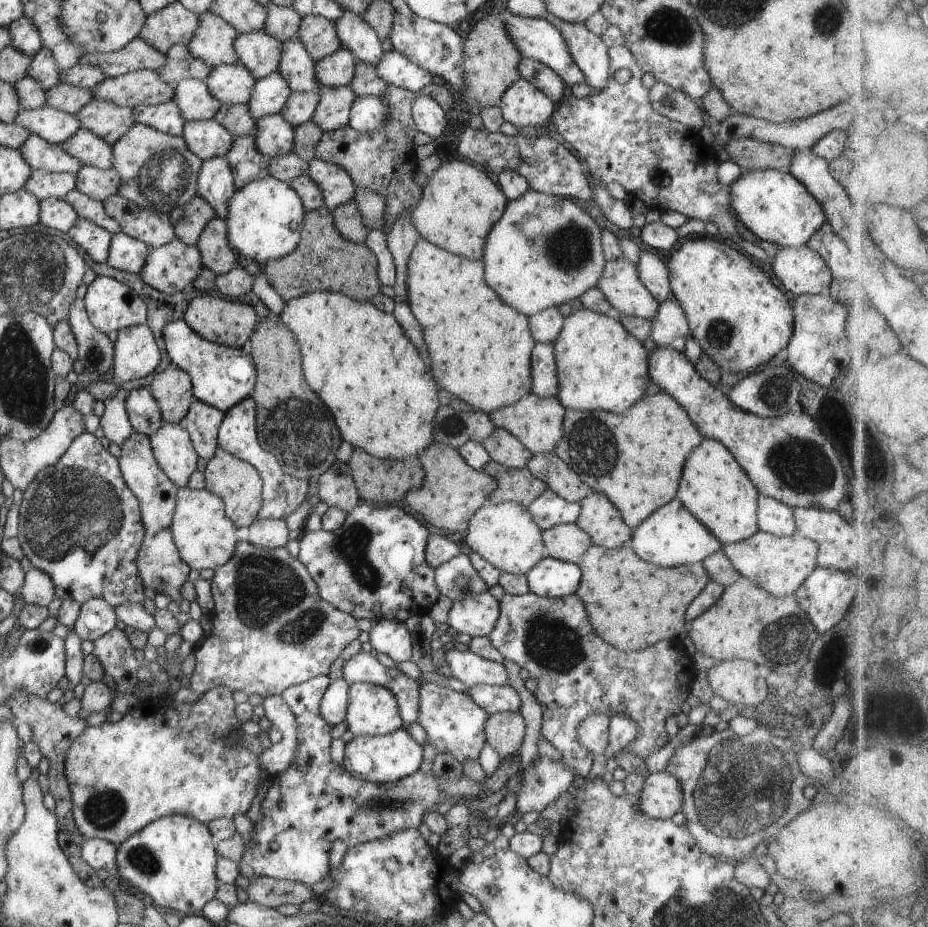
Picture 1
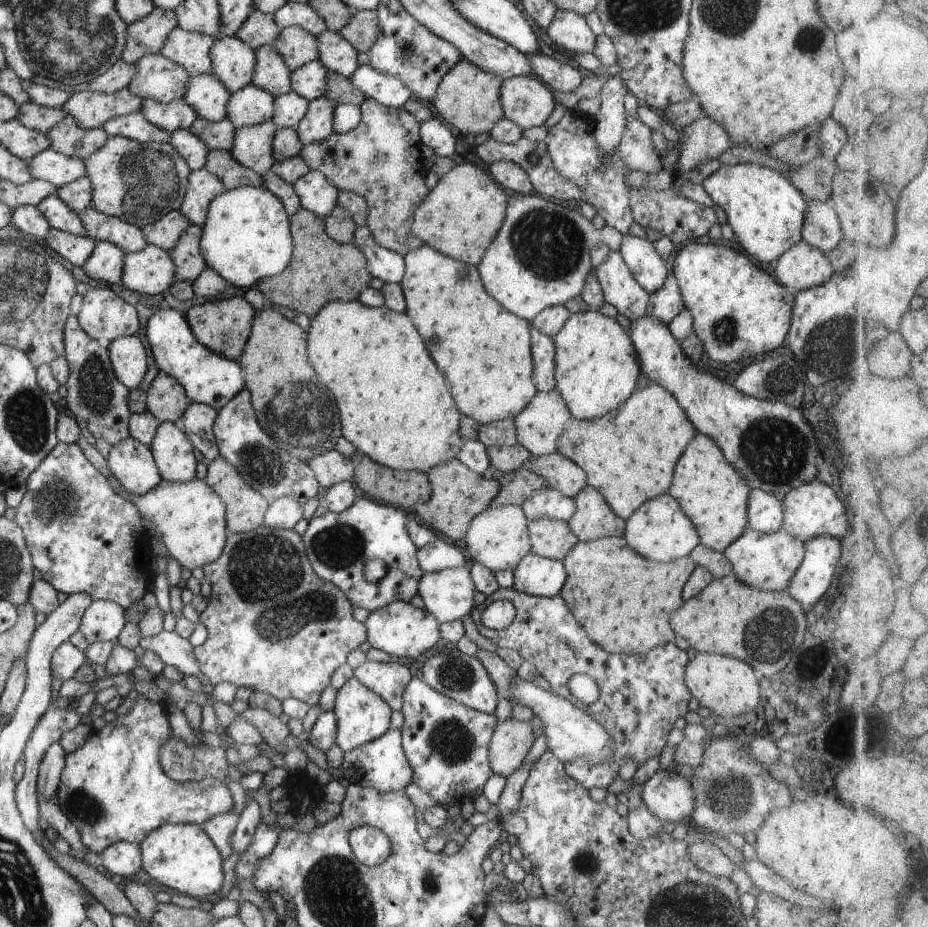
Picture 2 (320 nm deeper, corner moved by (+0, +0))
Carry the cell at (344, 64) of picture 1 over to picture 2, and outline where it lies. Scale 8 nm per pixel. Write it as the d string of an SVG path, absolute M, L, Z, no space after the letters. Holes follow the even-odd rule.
M318 60L303 64L291 71L291 90L306 100L324 97L329 70Z

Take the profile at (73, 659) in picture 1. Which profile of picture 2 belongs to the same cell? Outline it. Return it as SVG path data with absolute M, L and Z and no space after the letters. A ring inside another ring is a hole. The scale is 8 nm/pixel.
M52 744L46 749L37 774L36 790L39 796L54 798L65 767L67 753L60 744Z

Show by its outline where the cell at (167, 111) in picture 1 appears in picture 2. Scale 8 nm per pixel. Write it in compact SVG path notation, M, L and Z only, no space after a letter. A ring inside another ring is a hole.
M142 111L115 116L101 127L110 137L126 137L139 143L168 143L171 137L171 132L150 124Z

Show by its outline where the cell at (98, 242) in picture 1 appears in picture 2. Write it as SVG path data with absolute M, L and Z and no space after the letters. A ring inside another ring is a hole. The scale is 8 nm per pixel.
M50 229L48 234L44 238L45 244L56 254L59 259L67 260L71 265L81 267L88 257L93 253L97 240L90 238L89 236L74 236L73 234L59 231L56 229Z

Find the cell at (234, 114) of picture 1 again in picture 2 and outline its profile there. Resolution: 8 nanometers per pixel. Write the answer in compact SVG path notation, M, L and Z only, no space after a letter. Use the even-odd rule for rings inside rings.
M227 116L215 123L198 117L189 128L189 131L202 139L210 150L219 151L229 151L232 148L235 130Z

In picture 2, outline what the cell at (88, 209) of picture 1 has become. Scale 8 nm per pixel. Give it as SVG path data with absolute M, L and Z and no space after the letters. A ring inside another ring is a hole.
M56 194L47 196L36 207L47 218L52 229L64 231L74 236L85 235L85 228L79 214L74 212L63 200L60 200Z

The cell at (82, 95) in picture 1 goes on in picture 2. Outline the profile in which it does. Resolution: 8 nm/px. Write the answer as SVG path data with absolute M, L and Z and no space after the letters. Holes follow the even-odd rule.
M28 101L19 106L15 119L26 128L40 131L46 135L47 132L66 115L67 112L64 112L61 108L51 109L41 107Z

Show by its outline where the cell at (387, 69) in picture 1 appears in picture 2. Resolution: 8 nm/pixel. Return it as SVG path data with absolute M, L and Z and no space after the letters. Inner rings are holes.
M367 65L358 67L350 77L351 83L368 99L388 108L402 109L412 94L396 77L378 72Z

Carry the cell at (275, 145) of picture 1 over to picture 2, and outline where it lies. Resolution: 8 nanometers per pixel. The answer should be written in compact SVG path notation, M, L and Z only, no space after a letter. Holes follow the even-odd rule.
M272 120L259 125L237 128L232 148L229 150L234 160L259 175L270 171L275 163L272 139L277 128Z

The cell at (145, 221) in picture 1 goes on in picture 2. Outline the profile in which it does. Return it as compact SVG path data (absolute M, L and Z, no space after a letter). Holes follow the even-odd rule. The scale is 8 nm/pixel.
M94 206L79 212L85 235L98 241L114 243L125 253L133 253L148 246L140 228L116 217L98 212Z

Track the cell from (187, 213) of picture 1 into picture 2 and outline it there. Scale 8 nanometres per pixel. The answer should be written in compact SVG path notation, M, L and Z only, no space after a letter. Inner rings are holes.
M178 210L170 211L156 222L143 226L141 231L148 245L156 245L169 252L190 225L188 219Z

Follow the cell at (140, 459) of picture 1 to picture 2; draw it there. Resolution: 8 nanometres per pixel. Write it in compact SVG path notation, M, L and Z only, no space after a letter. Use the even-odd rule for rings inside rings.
M132 437L112 447L107 463L118 482L138 496L156 488L162 480L150 447Z

